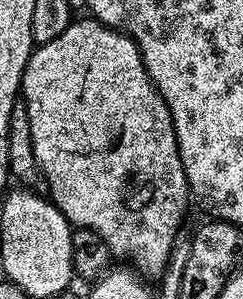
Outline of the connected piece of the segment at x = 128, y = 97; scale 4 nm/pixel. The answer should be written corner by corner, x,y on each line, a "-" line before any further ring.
84,16
80,20
72,20
69,24
69,28
65,28
65,32
61,32
61,36
57,36
55,40
52,40
43,45
36,45
31,52
31,58
25,64
25,72
23,73
23,85
21,87
21,105
27,110
27,115
29,116
29,132
33,136
33,152
37,156
37,164
41,168
43,173
43,178
47,181
46,193
49,195
52,202
55,203
57,209
59,209
62,214
67,217
68,222
71,223
72,227
78,228
80,230
92,230
97,232
97,236
101,236
101,240
105,240
105,244
109,247
112,252
112,255
116,259
127,257
132,267
144,279
147,280
159,280
163,277
163,270
167,266
167,261
169,256
173,252
177,239
180,237
179,229
183,226
183,217
187,214
187,202
189,203
189,191
187,188
187,177
185,176
185,168
181,164
181,156
179,155
179,149
177,148
177,136
175,135
175,129
173,128
173,120
171,119
171,113
169,108
165,104
165,100
157,92
157,88
151,83
151,78
147,74
146,68
143,66
143,57
139,51
139,45
133,41
127,34
122,34
120,30
115,30
112,26
106,26
101,24
96,20
96,18
90,16

